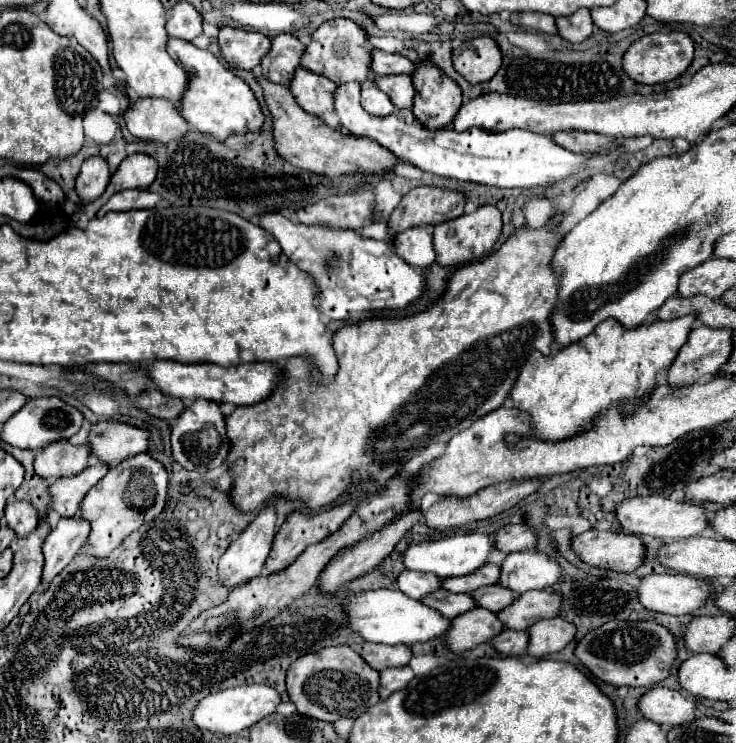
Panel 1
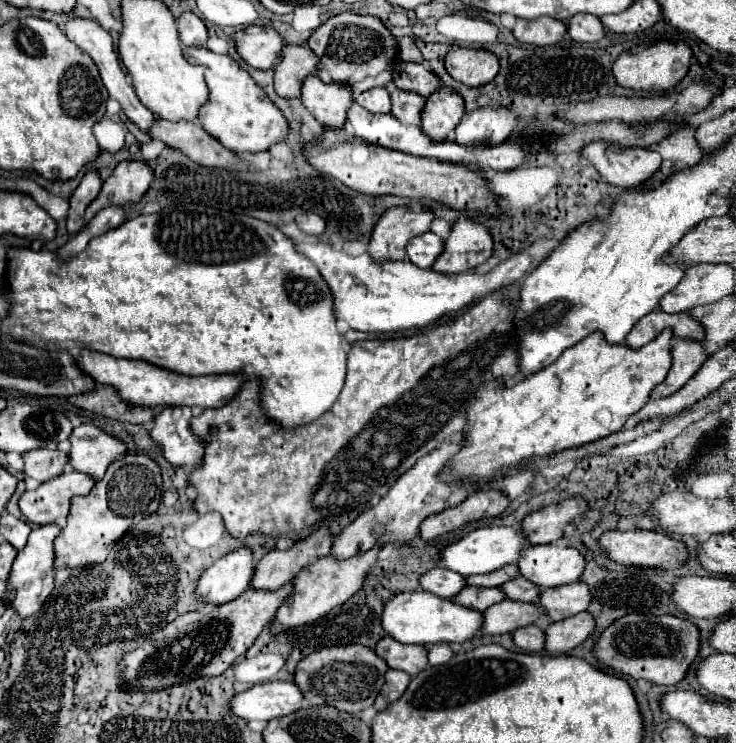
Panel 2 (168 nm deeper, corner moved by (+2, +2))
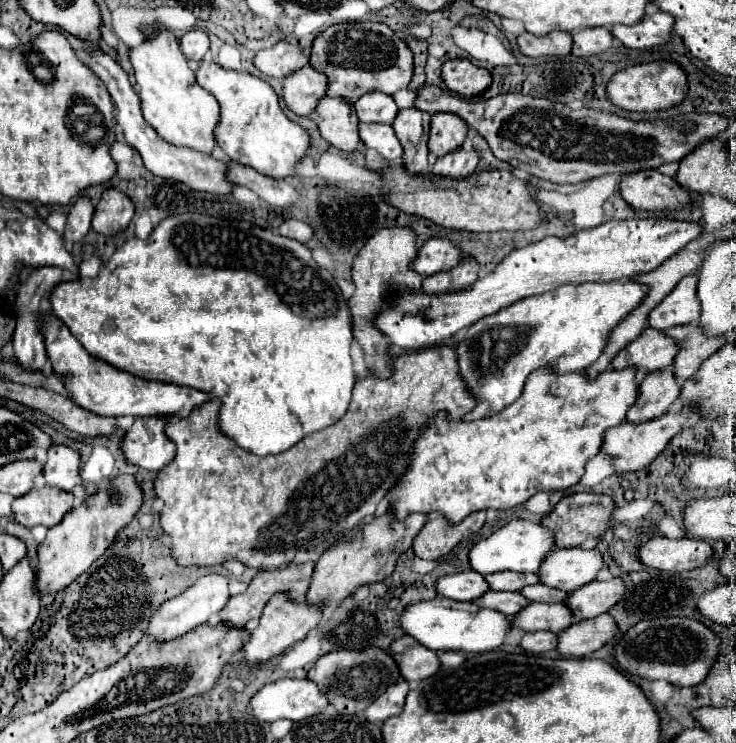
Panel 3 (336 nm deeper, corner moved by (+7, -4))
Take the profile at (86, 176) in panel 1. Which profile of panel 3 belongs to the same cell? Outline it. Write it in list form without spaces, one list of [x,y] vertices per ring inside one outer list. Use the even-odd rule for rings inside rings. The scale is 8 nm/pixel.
[[[79,196],[77,202],[71,206],[65,226],[65,240],[67,242],[79,242],[91,228],[93,218],[93,204],[87,196]]]

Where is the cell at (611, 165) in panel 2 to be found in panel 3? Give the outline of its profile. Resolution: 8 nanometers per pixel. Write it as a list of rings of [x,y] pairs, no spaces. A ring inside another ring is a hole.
[[[659,170],[623,174],[619,192],[629,206],[643,210],[677,210],[691,204],[689,194],[677,184],[677,180],[661,174]]]

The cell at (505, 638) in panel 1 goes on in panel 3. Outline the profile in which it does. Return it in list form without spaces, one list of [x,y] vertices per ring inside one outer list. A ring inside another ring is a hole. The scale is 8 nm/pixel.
[[[527,632],[521,638],[519,646],[529,654],[543,654],[543,652],[555,650],[557,634],[553,634],[553,632]]]

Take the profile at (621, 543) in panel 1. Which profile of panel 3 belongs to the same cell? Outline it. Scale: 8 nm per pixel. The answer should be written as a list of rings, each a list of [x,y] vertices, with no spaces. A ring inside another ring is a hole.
[[[653,536],[649,538],[647,542],[639,544],[637,546],[637,552],[635,552],[635,558],[639,562],[643,562],[645,566],[649,568],[655,568],[655,570],[665,570],[665,572],[685,572],[685,570],[693,570],[693,568],[699,568],[703,566],[709,558],[711,558],[711,546],[703,540],[691,540],[691,538],[677,538],[677,540],[669,540],[669,538],[663,538],[663,536]]]

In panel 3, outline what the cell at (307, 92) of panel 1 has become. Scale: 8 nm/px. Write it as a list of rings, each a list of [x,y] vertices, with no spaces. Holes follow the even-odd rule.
[[[321,98],[321,102],[315,108],[319,116],[319,132],[321,136],[333,144],[335,148],[341,148],[345,152],[353,152],[359,142],[357,132],[357,116],[353,110],[353,104],[345,102],[343,98]]]

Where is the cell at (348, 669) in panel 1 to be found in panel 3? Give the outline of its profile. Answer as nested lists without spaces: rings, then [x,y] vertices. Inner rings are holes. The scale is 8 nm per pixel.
[[[365,648],[365,650],[339,650],[323,654],[309,670],[307,680],[317,682],[317,686],[321,686],[321,694],[327,694],[329,704],[333,704],[337,712],[357,714],[365,710],[375,698],[379,698],[387,690],[387,686],[391,686],[399,676],[401,674],[395,660],[385,650]]]

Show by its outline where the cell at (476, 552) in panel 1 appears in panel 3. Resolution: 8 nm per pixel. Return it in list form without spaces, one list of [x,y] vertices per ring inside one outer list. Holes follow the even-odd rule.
[[[511,520],[503,528],[495,530],[489,538],[479,540],[471,550],[469,550],[469,566],[471,570],[515,570],[515,572],[537,572],[541,560],[547,556],[547,552],[555,548],[553,544],[553,534],[545,530],[537,522],[529,520]]]

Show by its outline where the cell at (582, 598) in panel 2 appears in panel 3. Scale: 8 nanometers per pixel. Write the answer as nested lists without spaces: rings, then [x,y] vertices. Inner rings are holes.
[[[611,578],[605,582],[593,580],[581,588],[577,588],[575,592],[569,592],[569,598],[565,598],[565,606],[569,606],[569,610],[573,610],[573,618],[579,620],[579,612],[581,618],[595,618],[603,612],[607,612],[623,594],[623,582],[619,578]]]

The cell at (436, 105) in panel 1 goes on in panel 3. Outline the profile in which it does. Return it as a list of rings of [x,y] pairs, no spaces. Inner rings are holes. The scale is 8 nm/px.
[[[441,112],[431,116],[431,130],[429,130],[429,152],[435,156],[443,156],[455,148],[459,148],[467,136],[467,122],[457,118],[455,114]]]

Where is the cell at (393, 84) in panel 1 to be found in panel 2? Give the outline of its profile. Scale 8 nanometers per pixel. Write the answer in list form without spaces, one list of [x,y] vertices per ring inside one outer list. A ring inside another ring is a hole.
[[[392,90],[392,116],[398,118],[402,124],[410,126],[420,126],[420,114],[426,104],[426,100],[414,92],[402,92],[402,90]]]

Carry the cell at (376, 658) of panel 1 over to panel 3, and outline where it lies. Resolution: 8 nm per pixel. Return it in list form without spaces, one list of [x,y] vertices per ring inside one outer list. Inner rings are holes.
[[[409,636],[395,640],[389,646],[389,654],[399,664],[399,672],[407,682],[425,680],[439,670],[437,654],[433,650],[421,646],[419,642],[415,642]]]

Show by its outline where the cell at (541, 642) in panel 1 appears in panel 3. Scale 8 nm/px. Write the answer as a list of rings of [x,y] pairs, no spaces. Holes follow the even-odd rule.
[[[601,614],[597,618],[579,620],[559,634],[557,652],[567,658],[583,658],[595,650],[599,650],[607,640],[611,640],[617,632],[617,626],[609,614]]]

